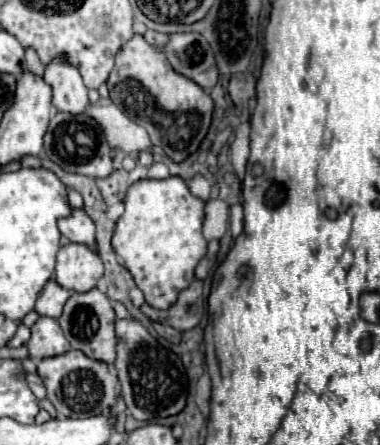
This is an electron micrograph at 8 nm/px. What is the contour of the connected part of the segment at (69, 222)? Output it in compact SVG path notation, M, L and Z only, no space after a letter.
M70 209L68 217L58 219L58 229L62 237L72 243L84 243L94 247L96 245L96 227L94 221L84 213L84 209Z

